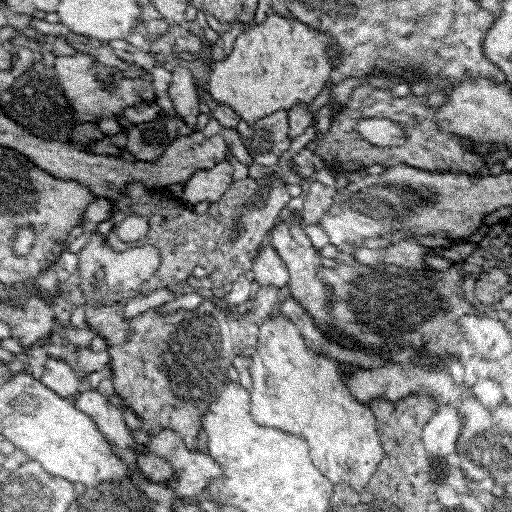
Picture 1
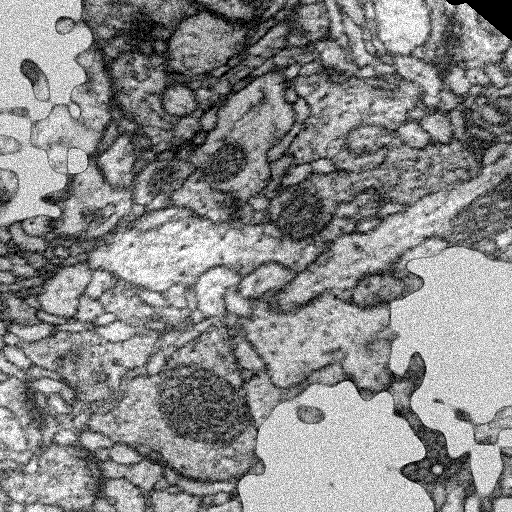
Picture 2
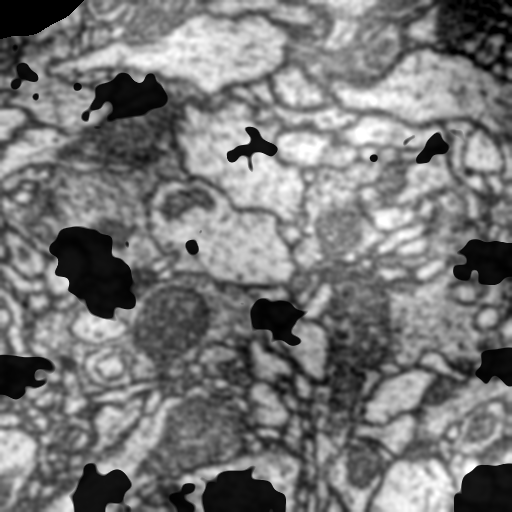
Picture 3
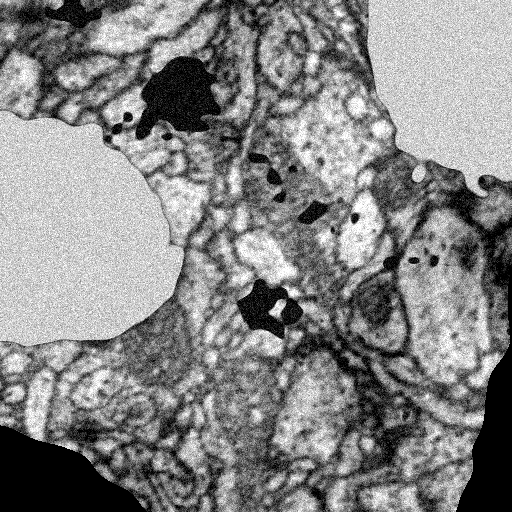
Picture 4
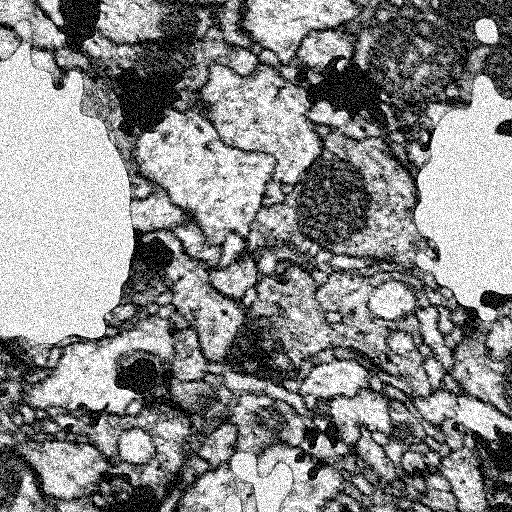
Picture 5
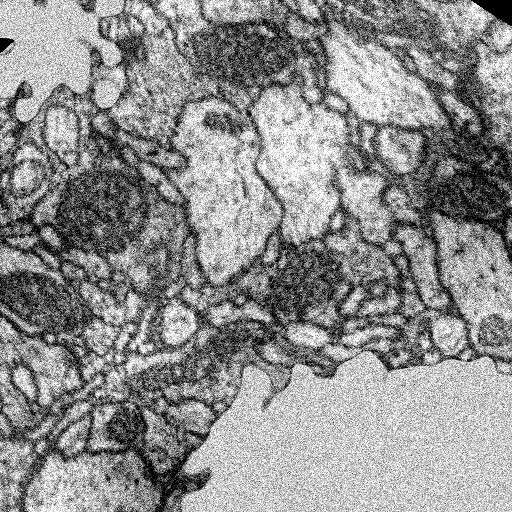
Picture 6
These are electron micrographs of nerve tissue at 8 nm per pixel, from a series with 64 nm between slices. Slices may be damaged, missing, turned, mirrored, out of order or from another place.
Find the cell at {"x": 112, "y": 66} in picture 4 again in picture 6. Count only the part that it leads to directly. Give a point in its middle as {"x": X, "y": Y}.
{"x": 402, "y": 150}

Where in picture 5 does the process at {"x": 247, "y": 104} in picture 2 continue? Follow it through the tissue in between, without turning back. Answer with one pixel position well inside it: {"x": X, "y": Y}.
{"x": 101, "y": 376}

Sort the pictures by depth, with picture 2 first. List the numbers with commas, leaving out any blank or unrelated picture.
2, 5, 1, 6, 3, 4

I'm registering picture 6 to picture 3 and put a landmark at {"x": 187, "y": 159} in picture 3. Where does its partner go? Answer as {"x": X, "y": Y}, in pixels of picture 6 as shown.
{"x": 253, "y": 101}

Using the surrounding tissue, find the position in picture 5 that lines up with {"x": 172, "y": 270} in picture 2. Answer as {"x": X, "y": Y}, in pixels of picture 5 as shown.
{"x": 249, "y": 316}

